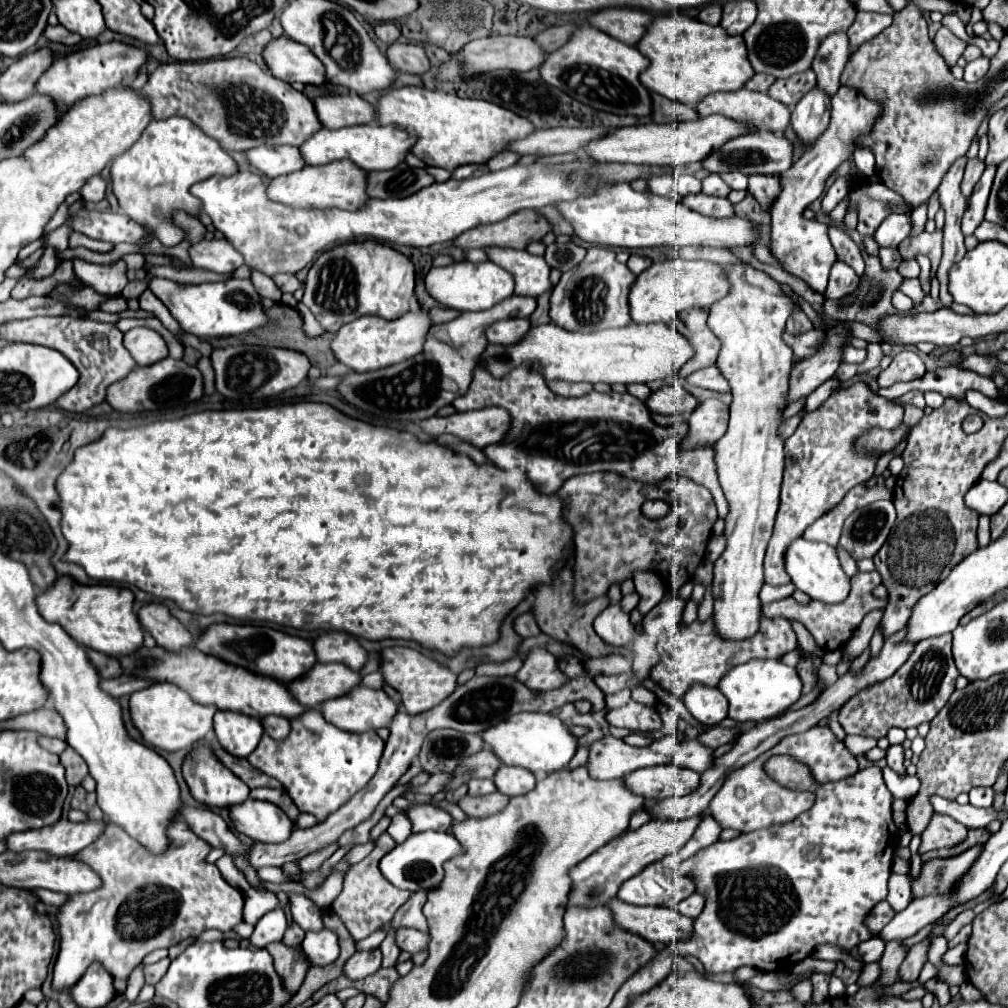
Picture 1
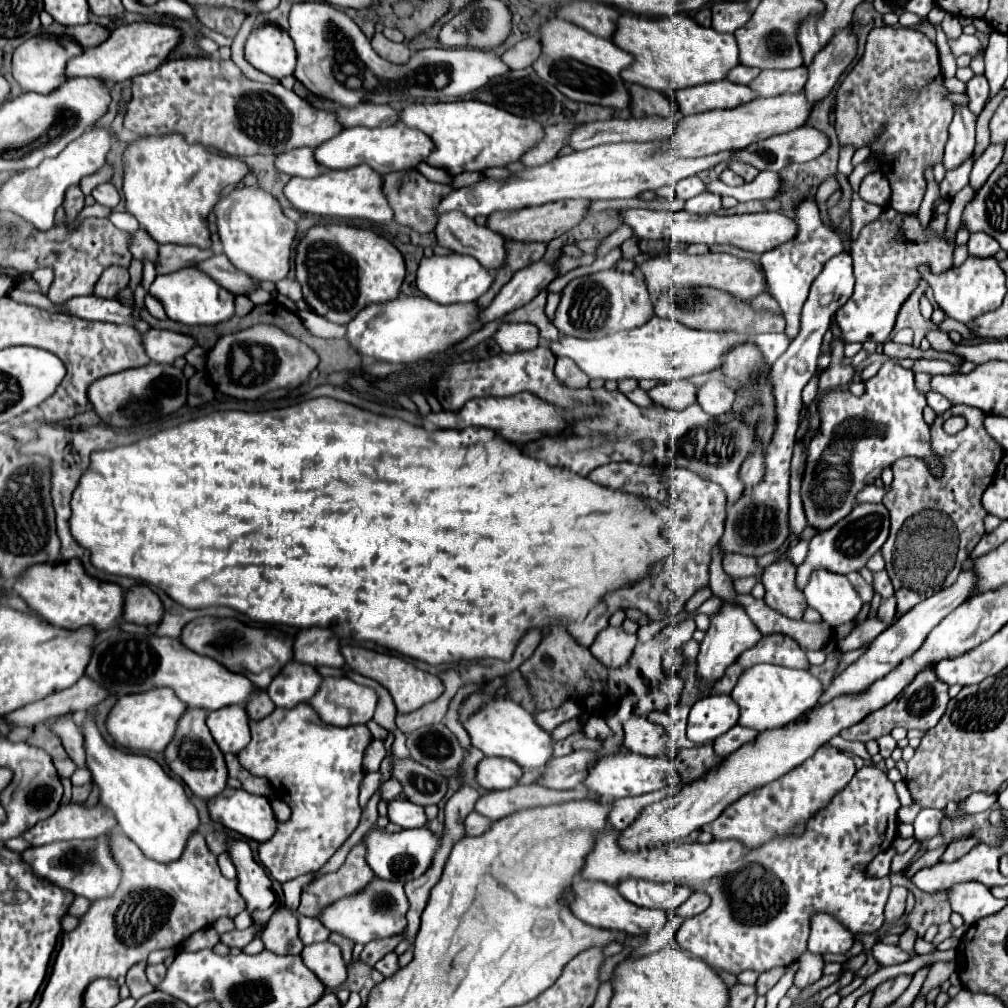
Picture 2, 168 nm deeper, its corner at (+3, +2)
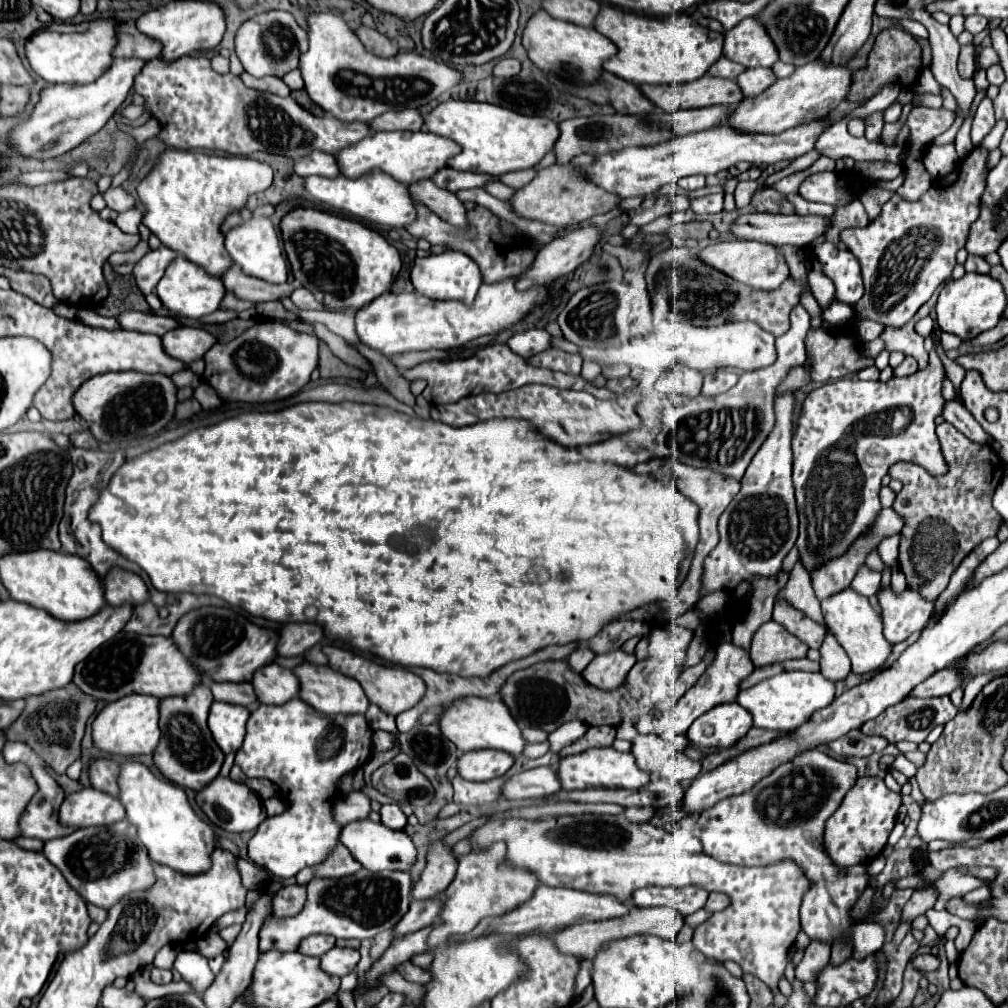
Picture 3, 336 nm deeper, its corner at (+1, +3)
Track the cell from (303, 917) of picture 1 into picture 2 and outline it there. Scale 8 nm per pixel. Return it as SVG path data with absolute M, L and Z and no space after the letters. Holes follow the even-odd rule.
M298 916L300 920L300 938L304 944L314 944L314 942L324 942L328 940L330 930L318 922L318 918L308 918L308 916Z

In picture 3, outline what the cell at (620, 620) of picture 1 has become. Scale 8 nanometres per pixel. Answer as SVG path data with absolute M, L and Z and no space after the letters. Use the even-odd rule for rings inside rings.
M618 649L614 653L596 655L592 663L582 671L582 677L586 683L590 683L596 689L612 691L624 683L634 663L636 663L634 655L628 655L622 649Z

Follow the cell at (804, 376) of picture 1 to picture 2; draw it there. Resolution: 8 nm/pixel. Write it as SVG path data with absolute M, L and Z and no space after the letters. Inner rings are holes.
M884 208L882 216L876 222L870 222L862 228L858 240L852 242L850 256L854 260L856 288L850 300L836 312L836 322L840 328L842 344L850 342L886 342L894 326L896 314L902 302L910 296L920 280L916 266L926 262L932 272L942 272L952 266L952 250L944 238L932 236L930 230L924 230L916 216L894 212Z

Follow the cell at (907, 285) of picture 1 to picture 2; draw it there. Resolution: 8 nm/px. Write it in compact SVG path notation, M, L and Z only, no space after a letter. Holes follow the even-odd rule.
M946 317L940 324L939 328L942 331L950 332L950 331L957 331L962 334L962 338L964 340L974 340L974 336L968 332L968 328L964 326L961 322L958 322L952 318Z

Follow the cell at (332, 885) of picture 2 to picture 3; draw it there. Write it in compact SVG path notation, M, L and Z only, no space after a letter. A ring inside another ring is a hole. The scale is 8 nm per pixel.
M338 843L322 863L318 863L316 867L306 867L300 873L296 873L296 881L300 885L306 885L314 875L344 877L344 875L352 875L356 869L360 869L360 863L356 863L356 859L348 855L348 849Z

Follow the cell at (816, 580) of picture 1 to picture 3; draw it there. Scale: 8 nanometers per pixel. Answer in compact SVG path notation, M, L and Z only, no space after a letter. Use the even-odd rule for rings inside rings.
M844 589L840 595L834 595L834 599L824 599L822 603L822 615L824 623L828 627L828 633L836 637L836 641L844 647L852 661L852 673L864 675L870 671L878 671L886 659L892 653L892 645L882 635L882 617L878 611L872 609L870 601L852 589Z

